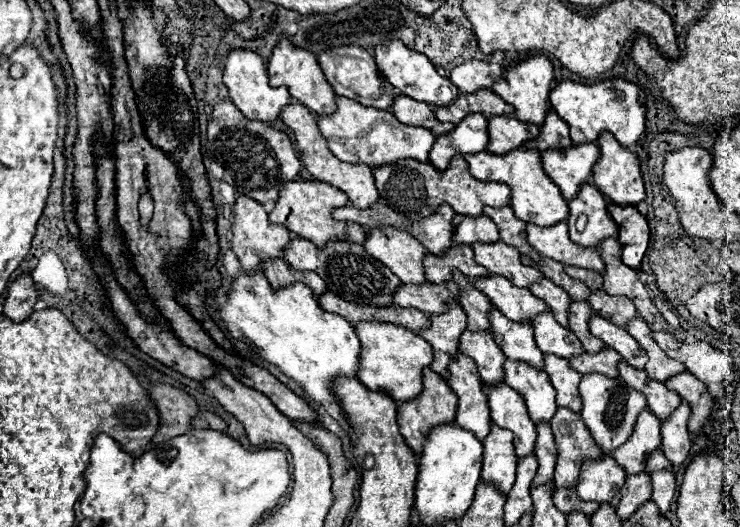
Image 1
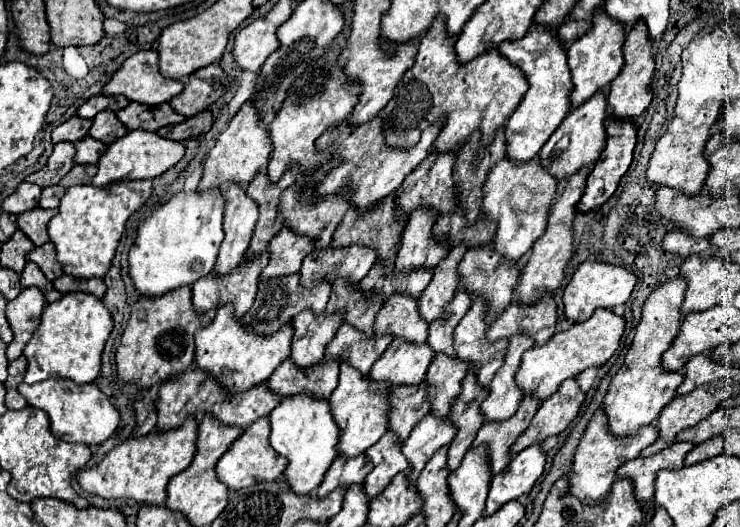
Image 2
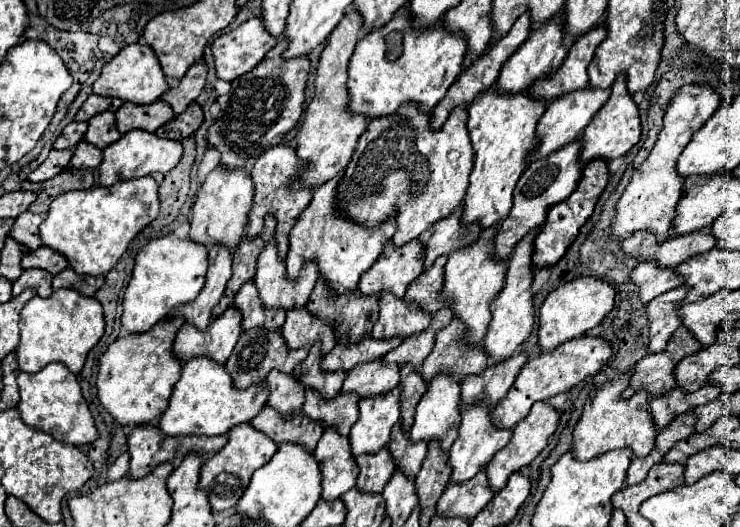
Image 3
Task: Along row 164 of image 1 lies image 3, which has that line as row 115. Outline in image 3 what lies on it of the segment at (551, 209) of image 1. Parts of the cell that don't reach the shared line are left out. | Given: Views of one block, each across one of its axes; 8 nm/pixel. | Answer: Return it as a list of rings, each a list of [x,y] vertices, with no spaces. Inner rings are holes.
[[[496,86],[488,90],[484,98],[476,98],[476,102],[468,106],[468,132],[476,150],[476,160],[464,198],[466,224],[480,222],[480,228],[488,228],[508,216],[508,210],[512,208],[514,186],[526,170],[528,158],[538,146],[536,126],[544,110],[544,102],[532,102],[528,98],[528,90],[524,90],[524,94],[512,94],[512,98],[504,98],[504,94],[496,94]]]

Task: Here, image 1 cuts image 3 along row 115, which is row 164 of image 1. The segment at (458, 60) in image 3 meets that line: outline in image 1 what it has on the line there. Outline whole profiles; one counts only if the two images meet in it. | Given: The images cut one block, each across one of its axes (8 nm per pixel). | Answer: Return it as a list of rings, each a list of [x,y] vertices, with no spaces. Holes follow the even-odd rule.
[[[338,98],[338,110],[330,116],[318,116],[318,126],[322,136],[328,140],[330,150],[336,158],[350,164],[366,164],[370,168],[380,168],[392,164],[400,158],[412,158],[418,162],[428,162],[428,154],[436,142],[430,130],[404,126],[388,110],[372,110],[370,106],[360,106],[350,98]]]

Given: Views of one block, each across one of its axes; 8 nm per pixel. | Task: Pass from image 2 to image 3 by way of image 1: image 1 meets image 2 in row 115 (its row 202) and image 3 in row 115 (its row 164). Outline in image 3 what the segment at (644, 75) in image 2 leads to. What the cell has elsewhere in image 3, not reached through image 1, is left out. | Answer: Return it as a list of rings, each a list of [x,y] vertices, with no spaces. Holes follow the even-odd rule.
[[[616,78],[612,84],[612,96],[608,102],[596,112],[596,118],[588,124],[588,130],[584,130],[582,136],[582,160],[590,162],[596,158],[612,160],[622,154],[626,154],[636,142],[640,140],[640,114],[634,98],[628,94],[628,86],[624,78]]]

